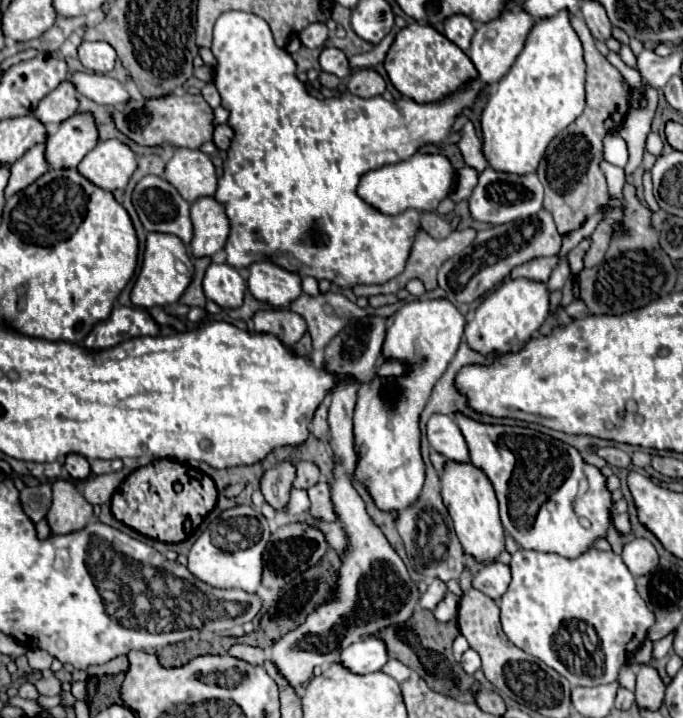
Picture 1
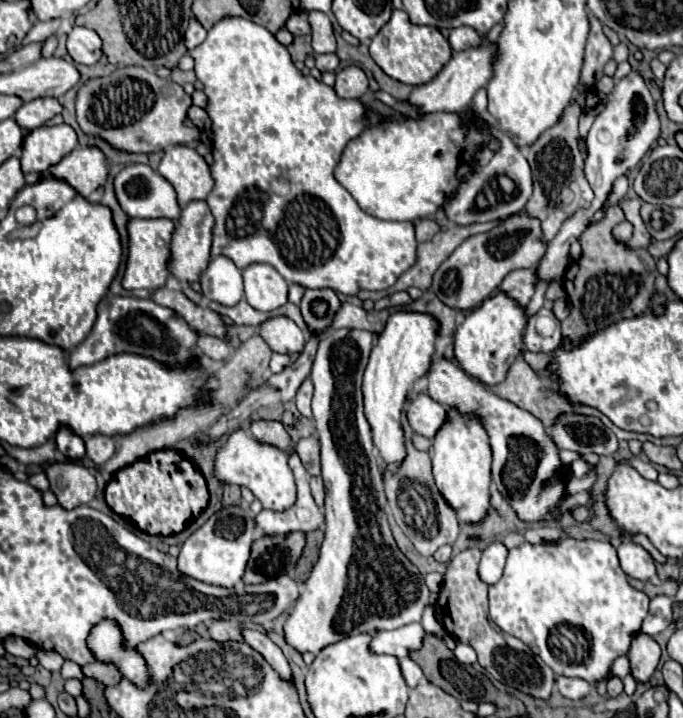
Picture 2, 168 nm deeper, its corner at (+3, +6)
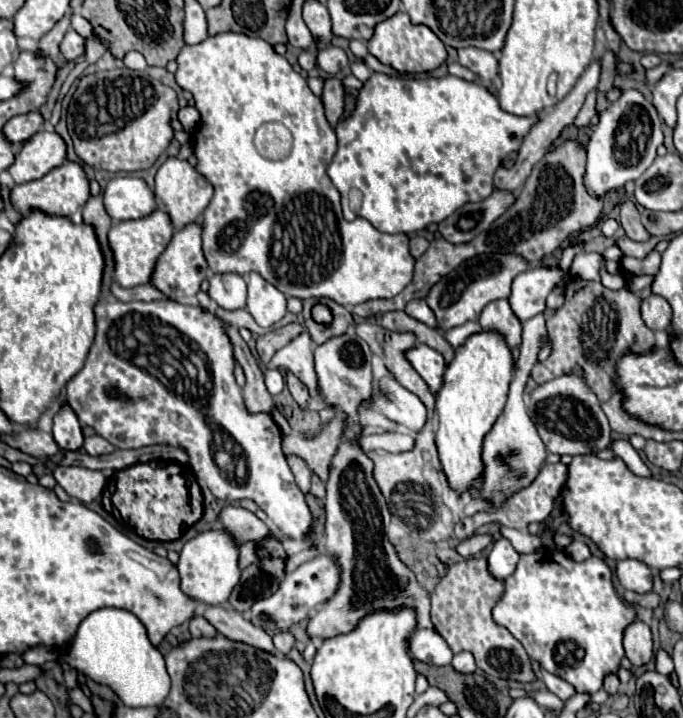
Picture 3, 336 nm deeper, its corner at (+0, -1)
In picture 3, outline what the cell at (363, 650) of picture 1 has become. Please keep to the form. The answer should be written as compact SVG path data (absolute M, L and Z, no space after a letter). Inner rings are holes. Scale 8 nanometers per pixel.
M415 629L409 639L409 655L433 665L449 665L453 659L453 651L435 629Z

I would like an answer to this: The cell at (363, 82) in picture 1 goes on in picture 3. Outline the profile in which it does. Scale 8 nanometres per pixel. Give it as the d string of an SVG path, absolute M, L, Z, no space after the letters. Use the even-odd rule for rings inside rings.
M329 77L323 87L323 105L325 105L325 115L329 123L335 127L345 111L345 89L343 81L337 77Z

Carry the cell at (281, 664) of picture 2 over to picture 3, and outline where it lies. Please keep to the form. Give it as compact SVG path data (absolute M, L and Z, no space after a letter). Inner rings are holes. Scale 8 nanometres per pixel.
M211 605L205 609L203 617L211 621L211 625L227 639L257 647L271 655L277 655L273 639L261 627L255 627L251 621L247 621L239 611L227 611L227 609Z

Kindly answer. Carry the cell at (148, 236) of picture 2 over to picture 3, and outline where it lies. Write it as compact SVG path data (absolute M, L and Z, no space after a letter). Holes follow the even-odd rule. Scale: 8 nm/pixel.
M157 209L149 217L135 219L135 221L121 221L121 223L113 225L109 231L109 243L111 243L113 253L115 253L117 283L123 289L131 289L137 285L151 283L157 259L165 251L171 237L173 237L173 223L171 223L169 215L161 209Z

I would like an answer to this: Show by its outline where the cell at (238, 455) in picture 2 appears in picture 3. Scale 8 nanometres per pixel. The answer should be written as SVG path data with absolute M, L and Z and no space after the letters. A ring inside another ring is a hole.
M113 301L113 303L97 303L95 305L95 319L97 319L97 335L95 335L95 341L93 341L91 351L87 355L87 361L85 361L83 369L75 377L71 377L69 383L67 383L67 405L75 411L77 419L83 425L93 427L103 439L113 443L117 449L139 449L139 447L155 445L155 443L183 447L189 453L189 457L191 457L191 467L193 467L195 477L199 481L203 481L217 499L221 499L221 501L253 499L259 505L259 509L263 509L267 513L267 517L277 525L277 529L283 535L287 535L291 539L305 539L309 529L311 529L311 513L309 513L309 507L305 503L305 495L295 485L291 469L287 467L287 459L285 459L285 453L281 449L281 431L279 431L279 427L273 423L273 419L269 415L265 415L265 413L261 413L261 415L247 413L247 409L243 405L241 391L239 391L239 387L235 383L235 377L233 377L233 363L235 363L233 349L231 349L231 343L229 343L229 339L227 339L227 335L223 331L221 319L211 315L203 307L181 305L177 301L151 301L151 303L143 303L143 301L131 301L131 303ZM109 387L117 387L127 397L127 401L123 401L123 399L109 399L105 395L105 391Z

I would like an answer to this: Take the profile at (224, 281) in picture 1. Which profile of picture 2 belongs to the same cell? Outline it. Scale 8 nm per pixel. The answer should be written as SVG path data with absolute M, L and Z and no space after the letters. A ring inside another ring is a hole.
M226 256L210 260L208 268L200 276L202 294L222 306L236 306L244 296L242 272Z

